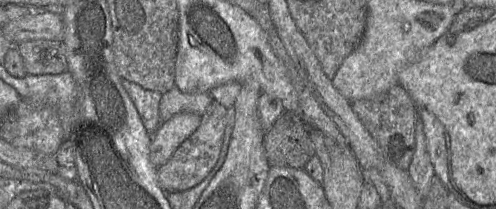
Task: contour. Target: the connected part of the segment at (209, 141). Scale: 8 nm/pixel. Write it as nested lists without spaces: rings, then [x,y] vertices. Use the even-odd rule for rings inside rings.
[[[213,98],[197,130],[180,145],[166,164],[157,169],[158,182],[163,190],[183,192],[197,186],[208,176],[219,159],[226,117],[227,108]]]

